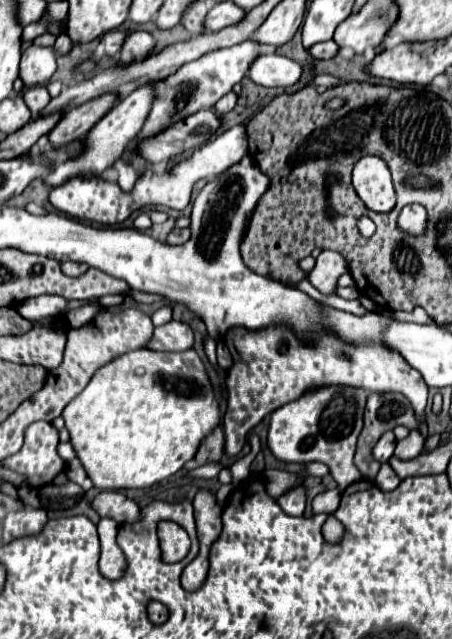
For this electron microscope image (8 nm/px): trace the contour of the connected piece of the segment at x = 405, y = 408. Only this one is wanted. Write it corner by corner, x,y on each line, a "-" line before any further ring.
372,392
370,398
368,398
368,404
366,404
366,412
364,412
364,430
362,430
360,438
358,438
358,448
356,448
356,456
354,456
354,462
356,462
358,470
360,470
366,478
374,480
376,474
378,474
378,468
380,468
380,462
374,460
374,456
372,456
374,444
380,440
380,436
382,436
384,432
392,430
396,424
402,424
402,426
406,426
406,428
410,428
410,430
416,428
418,432
422,432
422,434
426,436
426,422
422,424
422,422
416,418
414,408
412,408
412,404
408,404
406,398
402,398
402,396
396,394
396,392
384,392
384,394

